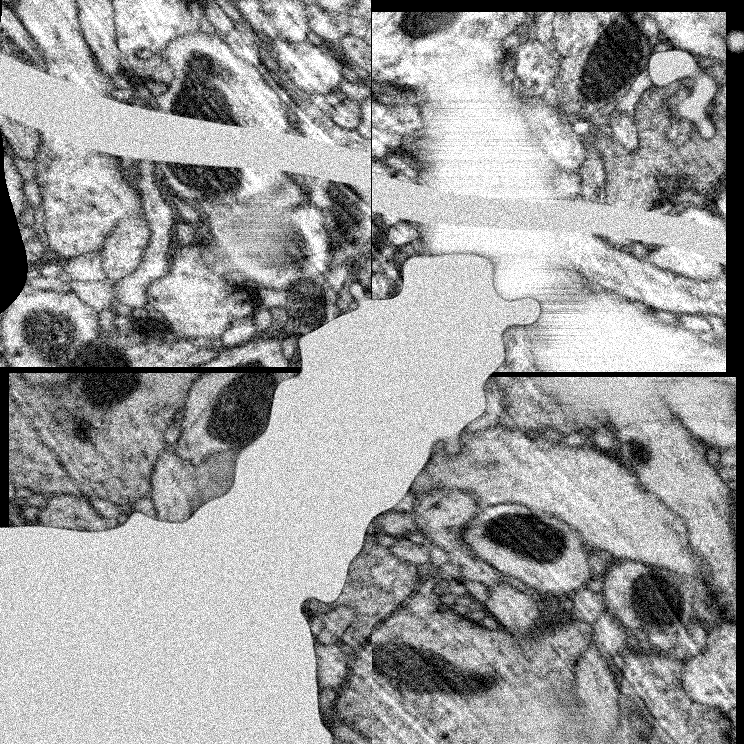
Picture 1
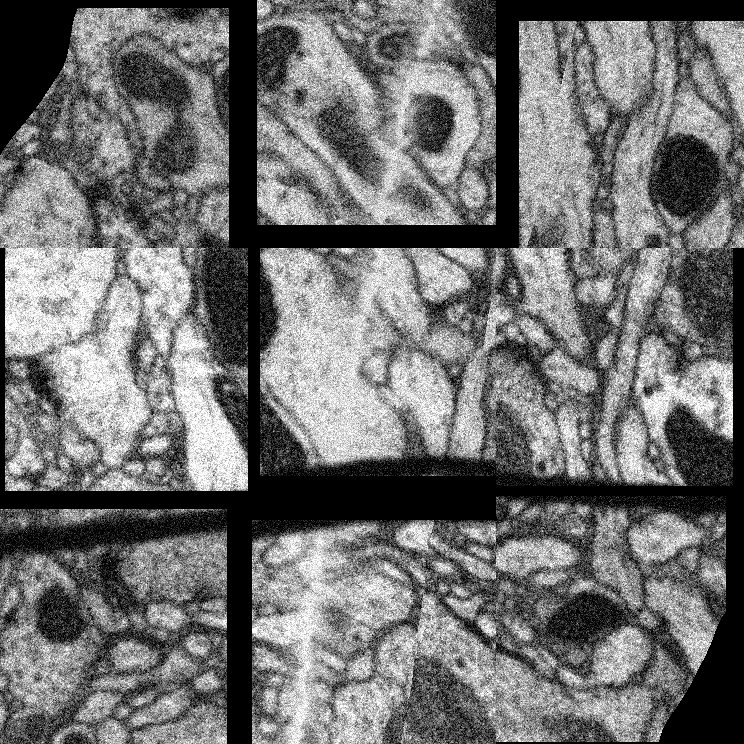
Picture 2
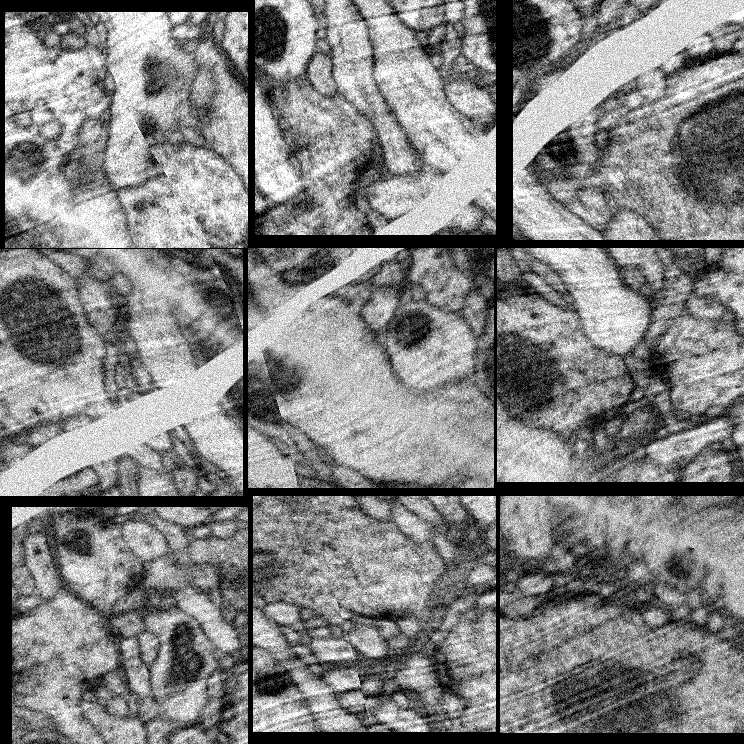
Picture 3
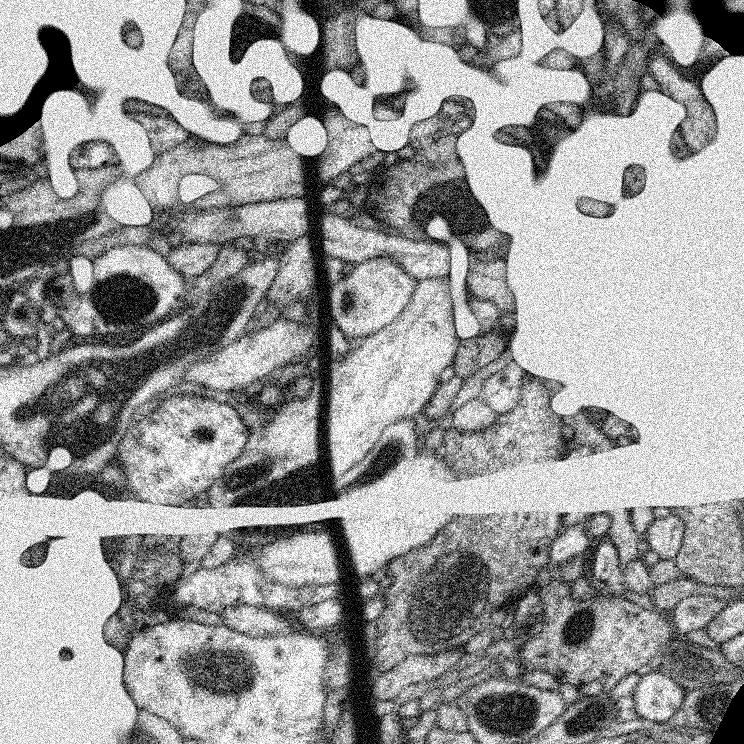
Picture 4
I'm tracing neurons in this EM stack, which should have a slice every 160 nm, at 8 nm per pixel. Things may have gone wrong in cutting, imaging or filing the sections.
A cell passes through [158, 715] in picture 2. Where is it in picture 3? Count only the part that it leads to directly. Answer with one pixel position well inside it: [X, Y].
[409, 722]

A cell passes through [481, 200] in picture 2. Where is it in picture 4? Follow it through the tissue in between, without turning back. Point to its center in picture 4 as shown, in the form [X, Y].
[193, 258]

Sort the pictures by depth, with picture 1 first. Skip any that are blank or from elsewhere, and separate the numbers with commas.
1, 3, 4, 2

